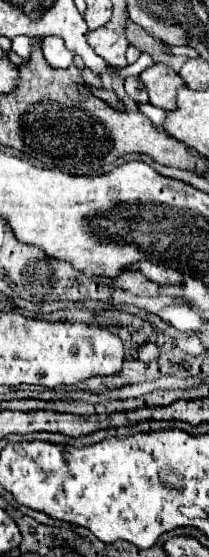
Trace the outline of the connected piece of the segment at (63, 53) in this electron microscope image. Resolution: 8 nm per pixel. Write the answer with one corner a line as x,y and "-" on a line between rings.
58,36
42,38
42,54
52,68
68,68
74,58
74,54
64,46
62,38

